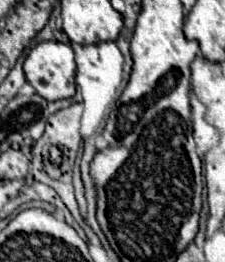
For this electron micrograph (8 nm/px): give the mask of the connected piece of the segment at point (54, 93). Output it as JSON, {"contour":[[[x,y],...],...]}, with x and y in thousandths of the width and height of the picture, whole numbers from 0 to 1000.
{"contour":[[[244,153],[164,168],[102,237],[120,313],[218,389],[333,366],[333,260],[316,176]]]}

